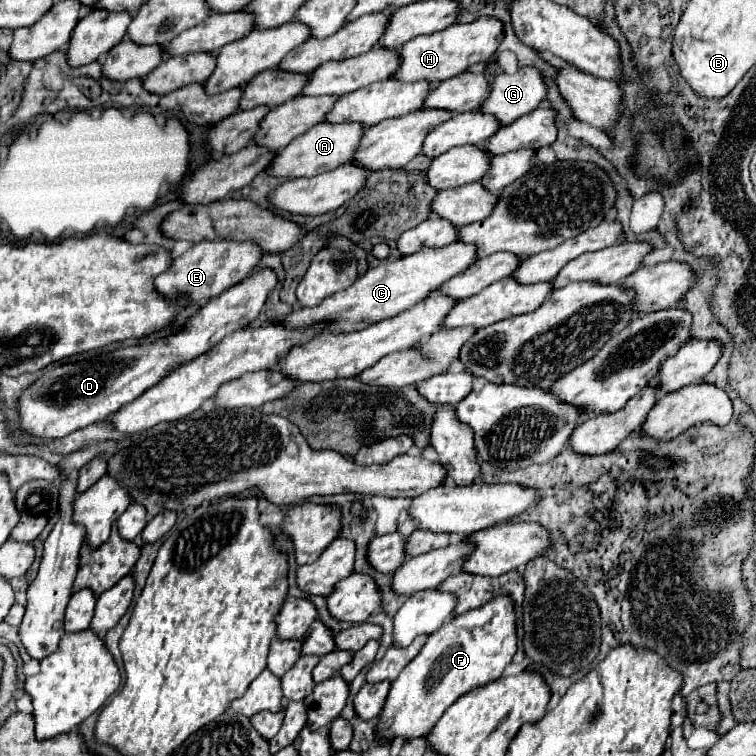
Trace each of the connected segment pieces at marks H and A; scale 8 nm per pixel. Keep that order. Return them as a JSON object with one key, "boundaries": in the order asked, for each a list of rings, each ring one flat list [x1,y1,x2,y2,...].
{"boundaries":[[[479,18,471,24,453,24,441,32,433,32,429,36,419,36,403,44,397,50,399,54,399,68,395,70,393,78,399,82,419,82,427,80,429,84,443,82,465,72,471,64,485,62,499,46,497,36,503,32,503,24,495,18]],[[321,122,307,130,303,136,297,136,289,146,279,150,275,154,275,160,271,160,271,168,267,170,269,176,275,178,311,178,321,172,327,172,331,168,337,168,339,164,345,164,351,160,353,152,359,146,359,140,363,136,361,124,327,124]]]}

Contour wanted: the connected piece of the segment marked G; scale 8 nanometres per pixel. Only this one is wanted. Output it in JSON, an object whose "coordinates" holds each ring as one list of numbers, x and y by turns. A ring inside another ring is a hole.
{"coordinates":[[521,68,515,74,495,74,489,82,489,96,479,112,495,116,501,126,511,124,519,116,533,112,545,98,545,84,537,68]]}

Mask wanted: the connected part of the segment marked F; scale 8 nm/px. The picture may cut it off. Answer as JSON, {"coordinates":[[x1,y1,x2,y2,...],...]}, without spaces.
{"coordinates":[[499,596,483,608,455,616,431,634,421,652,391,684,377,722,377,744,403,738,405,742,427,736,443,712,463,694,501,678,517,650,515,612,509,596]]}

